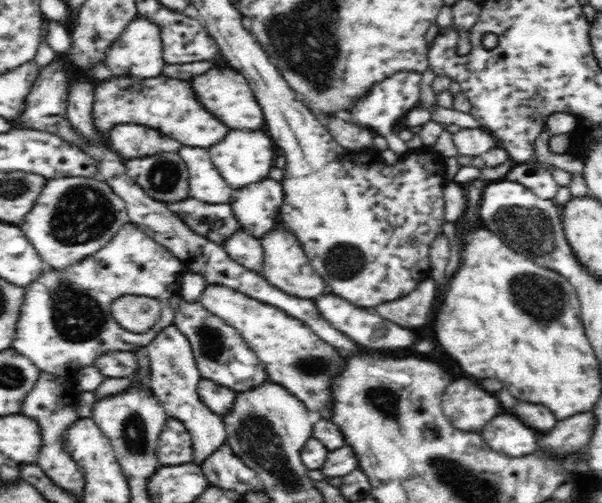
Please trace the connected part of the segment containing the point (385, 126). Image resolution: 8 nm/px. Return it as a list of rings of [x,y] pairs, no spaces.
[[[402,70],[402,72],[396,72],[390,76],[390,78],[384,78],[382,82],[374,82],[374,86],[370,88],[368,94],[356,98],[354,102],[354,108],[350,110],[350,113],[356,122],[362,127],[371,129],[375,134],[383,136],[388,141],[388,146],[398,155],[402,155],[403,152],[408,150],[408,147],[398,137],[397,133],[392,131],[393,124],[396,124],[402,116],[410,110],[416,107],[420,94],[420,82],[422,73],[410,72],[409,70]]]

